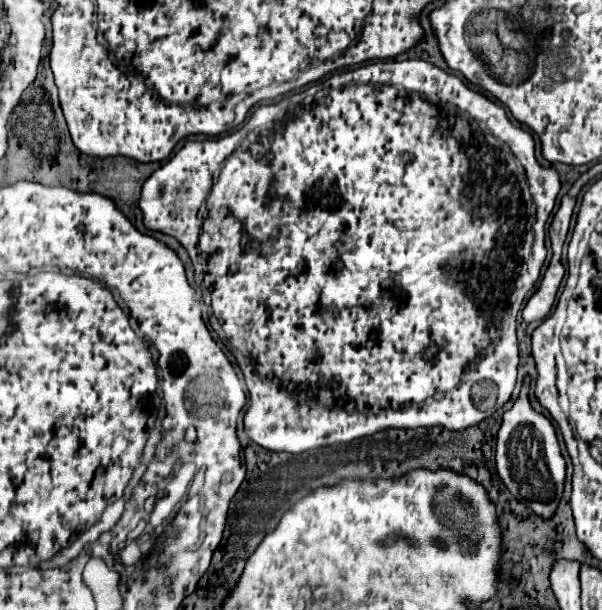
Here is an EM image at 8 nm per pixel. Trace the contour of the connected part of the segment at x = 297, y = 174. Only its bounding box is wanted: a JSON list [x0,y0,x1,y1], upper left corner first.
[138,60,558,454]

